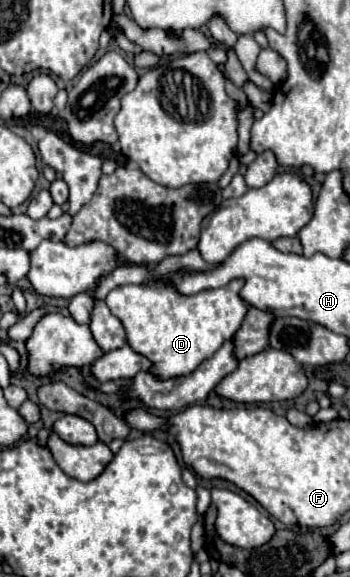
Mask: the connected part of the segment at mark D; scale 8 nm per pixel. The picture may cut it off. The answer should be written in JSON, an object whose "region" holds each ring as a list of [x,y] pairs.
{"region":[[[155,279],[143,285],[121,285],[109,291],[105,303],[109,311],[121,319],[127,331],[127,343],[133,351],[153,361],[151,373],[159,377],[179,377],[193,373],[205,359],[209,359],[235,331],[247,313],[247,303],[239,291],[243,279],[233,279],[225,287],[207,289],[197,295],[181,295],[173,283]]]}

